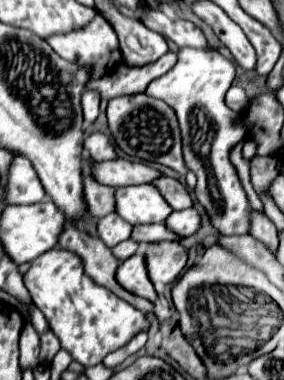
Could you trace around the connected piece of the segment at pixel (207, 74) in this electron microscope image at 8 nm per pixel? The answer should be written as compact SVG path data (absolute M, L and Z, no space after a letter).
M180 49L176 65L154 79L146 93L168 103L180 121L184 161L190 171L196 173L196 199L208 211L212 225L222 235L244 235L248 233L250 205L236 167L230 161L230 151L246 137L246 123L240 113L226 107L224 95L234 81L234 65L222 57L216 49Z

